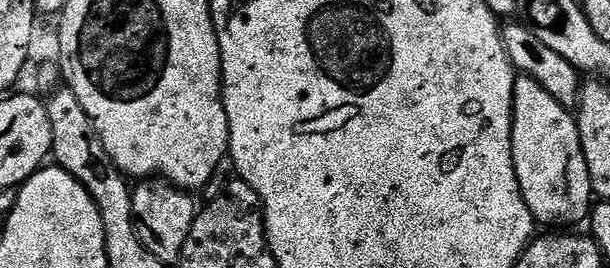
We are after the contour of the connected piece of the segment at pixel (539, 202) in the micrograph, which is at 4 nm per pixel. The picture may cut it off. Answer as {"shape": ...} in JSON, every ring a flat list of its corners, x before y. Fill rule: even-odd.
{"shape":[[527,74,517,75,514,86,512,157,520,193,537,225,576,224,589,219,594,197,575,115,554,102,544,87]]}

